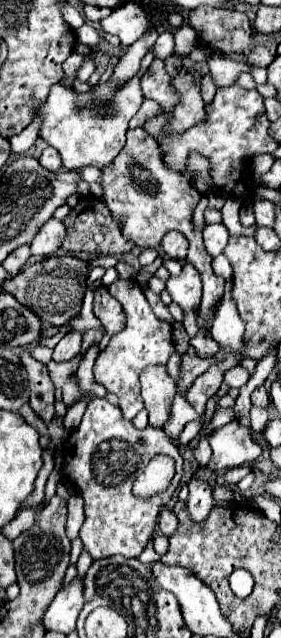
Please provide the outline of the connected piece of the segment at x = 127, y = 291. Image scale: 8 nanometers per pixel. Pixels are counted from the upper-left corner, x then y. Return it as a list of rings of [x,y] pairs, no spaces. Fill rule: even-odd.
[[[117,279],[109,285],[109,291],[115,299],[121,301],[125,311],[125,327],[121,333],[113,335],[109,345],[99,353],[93,373],[97,383],[105,385],[107,391],[119,397],[119,409],[123,411],[125,419],[133,419],[141,409],[143,401],[139,395],[139,375],[149,365],[165,365],[175,351],[173,345],[173,323],[159,321],[143,295],[143,289],[137,281],[123,281]]]

